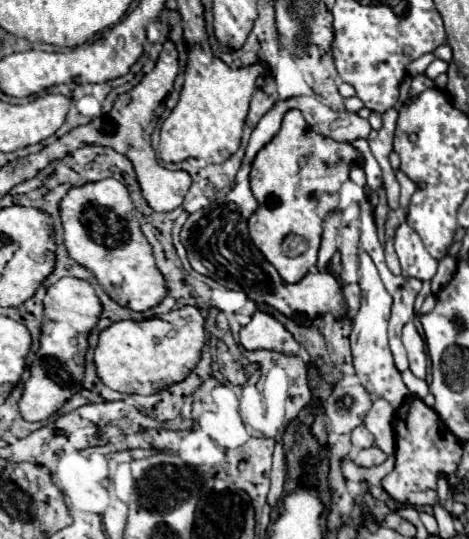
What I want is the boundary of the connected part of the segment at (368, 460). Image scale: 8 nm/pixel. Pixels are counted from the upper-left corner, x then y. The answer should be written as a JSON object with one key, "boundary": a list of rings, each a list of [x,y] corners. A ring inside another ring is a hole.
{"boundary":[[[368,447],[368,449],[362,449],[358,451],[358,455],[354,457],[354,463],[360,465],[360,467],[374,467],[374,465],[380,465],[386,461],[386,455],[378,449],[378,447]]]}

